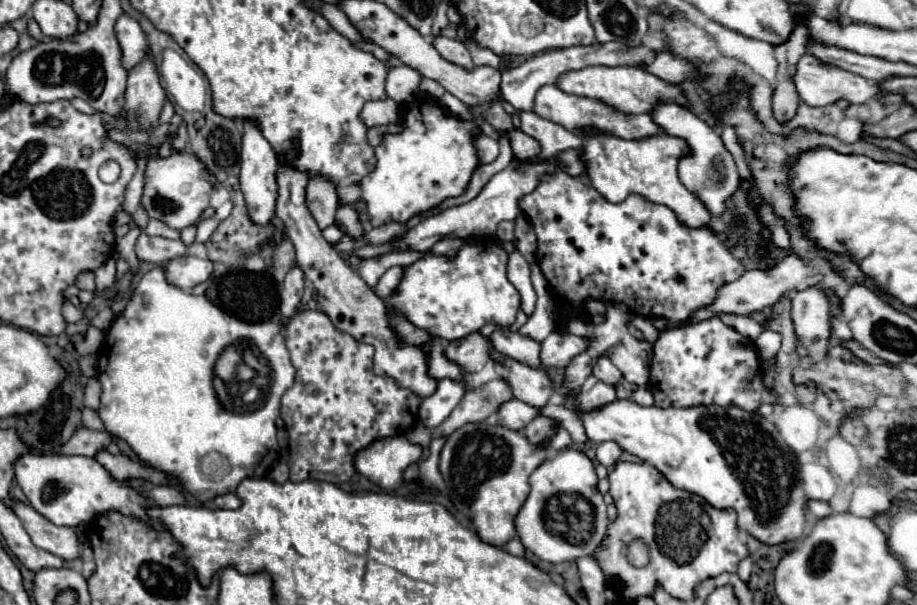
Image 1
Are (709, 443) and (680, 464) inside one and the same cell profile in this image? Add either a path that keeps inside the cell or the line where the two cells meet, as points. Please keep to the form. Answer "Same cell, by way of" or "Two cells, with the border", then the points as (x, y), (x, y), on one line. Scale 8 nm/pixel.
Same cell, by way of (694, 456)

